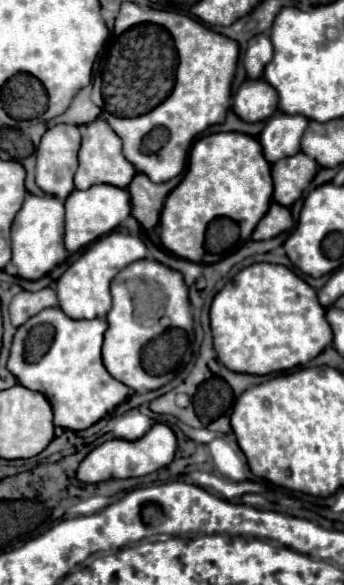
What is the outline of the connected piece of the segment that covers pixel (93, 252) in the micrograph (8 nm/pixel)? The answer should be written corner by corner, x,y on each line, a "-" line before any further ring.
112,231
98,241
94,241
58,279
58,301
60,309
70,315
72,319
96,319
96,317
106,317
110,307
112,307
112,297
110,297
110,281
116,277
118,271
128,267
130,263
144,259
148,253
144,241
136,235

